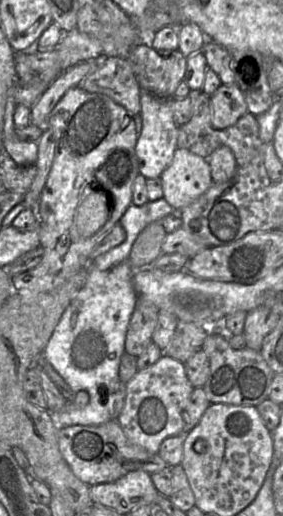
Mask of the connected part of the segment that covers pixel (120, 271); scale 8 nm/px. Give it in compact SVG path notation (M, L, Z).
M163 197L141 206L131 204L118 222L126 232L125 240L88 264L84 286L63 312L43 351L44 358L74 393L86 391L89 394L89 402L84 407L69 402L63 410L51 413L59 427L101 425L117 418L114 416L114 398L120 384L119 365L138 298L133 284L136 269L131 266L129 255L137 236L148 224L174 212L180 216L180 211L176 211Z

